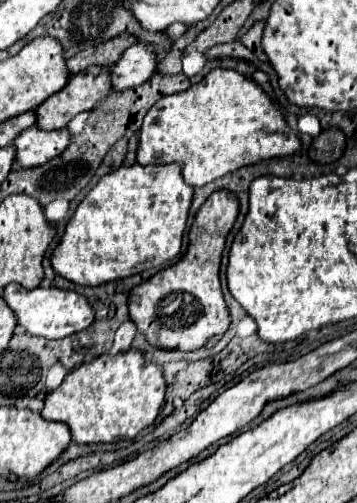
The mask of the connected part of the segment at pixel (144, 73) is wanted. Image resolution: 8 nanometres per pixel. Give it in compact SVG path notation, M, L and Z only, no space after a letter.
M133 44L111 66L111 88L115 92L141 86L153 72L157 72L155 50L149 44Z

